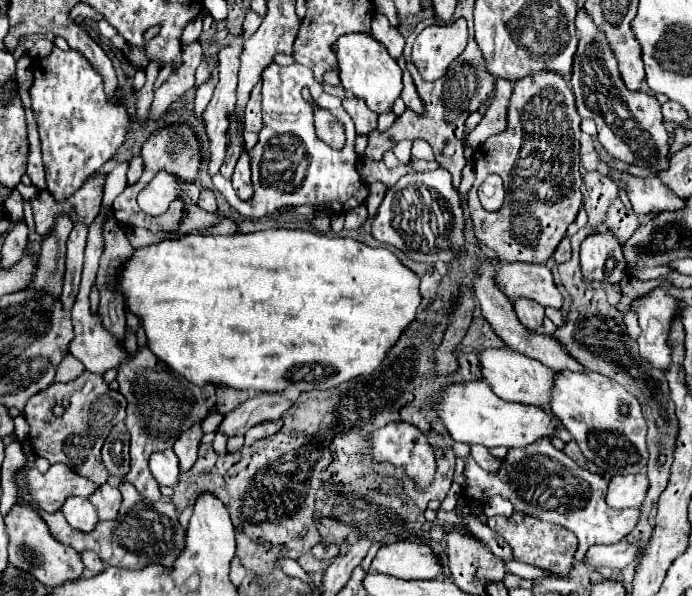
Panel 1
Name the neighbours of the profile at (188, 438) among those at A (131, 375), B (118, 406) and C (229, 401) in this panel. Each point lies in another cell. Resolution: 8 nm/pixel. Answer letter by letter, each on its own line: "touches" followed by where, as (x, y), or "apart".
A: touches (182, 431)
B: apart
C: apart

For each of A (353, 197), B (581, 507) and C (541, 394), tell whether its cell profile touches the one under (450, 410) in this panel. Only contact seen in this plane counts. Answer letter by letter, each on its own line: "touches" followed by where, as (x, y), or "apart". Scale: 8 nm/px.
A: apart
B: touches (531, 444)
C: touches (508, 400)

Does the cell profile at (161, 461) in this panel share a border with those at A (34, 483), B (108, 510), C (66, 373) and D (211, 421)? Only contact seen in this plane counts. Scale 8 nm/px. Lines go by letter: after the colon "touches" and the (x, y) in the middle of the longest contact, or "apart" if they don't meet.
A: apart
B: apart
C: apart
D: apart

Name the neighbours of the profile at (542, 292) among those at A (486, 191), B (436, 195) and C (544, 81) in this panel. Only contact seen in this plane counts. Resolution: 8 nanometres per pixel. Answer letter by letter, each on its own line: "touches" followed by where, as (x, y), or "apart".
A: apart
B: apart
C: touches (522, 262)

